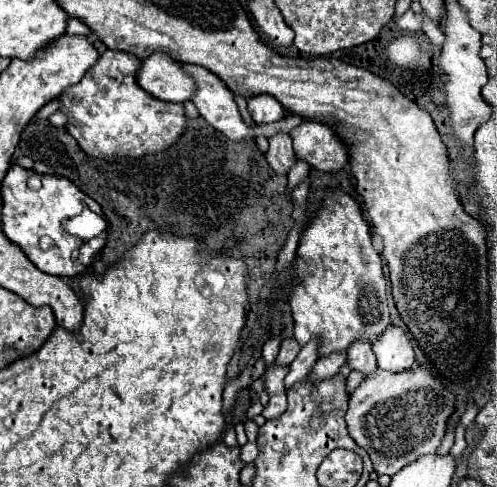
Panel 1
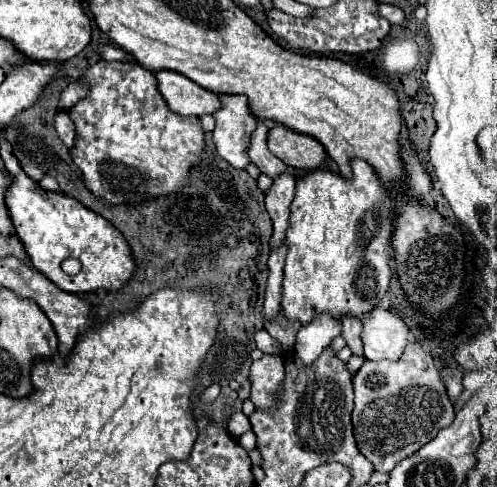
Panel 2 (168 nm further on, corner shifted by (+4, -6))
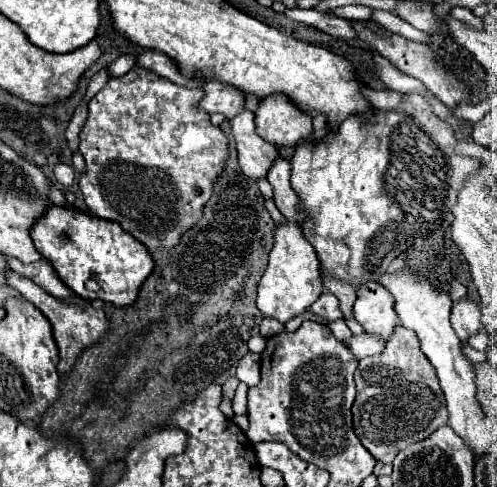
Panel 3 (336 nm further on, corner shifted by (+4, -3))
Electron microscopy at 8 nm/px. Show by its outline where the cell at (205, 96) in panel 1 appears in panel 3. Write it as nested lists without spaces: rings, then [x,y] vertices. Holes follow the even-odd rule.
[[[248,108],[238,112],[230,120],[230,134],[236,140],[236,152],[242,172],[254,180],[264,178],[270,168],[270,160],[278,156],[278,150],[256,134],[254,114]]]

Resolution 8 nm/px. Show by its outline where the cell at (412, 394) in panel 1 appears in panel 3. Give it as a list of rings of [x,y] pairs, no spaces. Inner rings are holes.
[[[404,326],[396,328],[380,354],[360,360],[354,380],[358,390],[352,406],[354,432],[368,452],[384,464],[392,464],[400,450],[428,438],[448,422],[448,408],[434,366],[420,350],[418,336]]]

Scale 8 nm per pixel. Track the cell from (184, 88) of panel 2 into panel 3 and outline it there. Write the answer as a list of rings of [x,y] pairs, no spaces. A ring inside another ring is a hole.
[[[212,80],[212,82],[202,84],[200,88],[204,96],[196,104],[196,108],[202,112],[208,112],[208,114],[220,112],[230,120],[232,116],[236,116],[238,110],[244,108],[246,98],[242,96],[242,92],[238,92],[236,88],[230,88],[228,84],[218,84],[216,80]]]

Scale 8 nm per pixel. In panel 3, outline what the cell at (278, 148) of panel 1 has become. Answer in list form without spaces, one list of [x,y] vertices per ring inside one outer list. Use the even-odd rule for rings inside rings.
[[[284,218],[284,224],[276,226],[274,232],[274,248],[270,252],[270,264],[258,284],[258,308],[264,314],[264,318],[274,318],[282,324],[296,318],[298,314],[306,312],[310,304],[318,300],[318,296],[324,290],[320,272],[318,272],[318,256],[306,240],[302,240],[302,232],[298,228],[298,222]]]

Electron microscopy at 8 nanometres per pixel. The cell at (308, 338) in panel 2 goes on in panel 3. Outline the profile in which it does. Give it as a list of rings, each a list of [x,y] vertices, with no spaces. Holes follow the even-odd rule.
[[[324,292],[324,294],[308,308],[308,312],[314,314],[314,316],[324,318],[326,322],[334,322],[334,320],[342,318],[342,312],[340,312],[340,308],[338,308],[338,298],[336,298],[334,294],[330,294],[330,292]]]

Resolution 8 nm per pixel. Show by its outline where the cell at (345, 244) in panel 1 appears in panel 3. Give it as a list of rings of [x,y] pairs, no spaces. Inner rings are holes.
[[[406,94],[404,102],[394,110],[394,112],[378,112],[374,110],[374,114],[370,118],[360,118],[360,116],[352,116],[346,118],[340,128],[336,132],[328,132],[326,140],[318,142],[318,144],[302,144],[302,148],[296,148],[296,154],[292,158],[292,188],[300,198],[300,210],[306,212],[306,218],[302,222],[302,234],[304,238],[314,246],[318,260],[320,260],[320,272],[324,276],[332,276],[338,280],[344,280],[348,284],[352,284],[354,288],[362,288],[366,282],[378,282],[382,274],[386,274],[388,264],[402,252],[406,252],[406,248],[420,236],[434,232],[440,228],[440,224],[444,222],[444,214],[450,212],[450,208],[456,202],[456,194],[458,188],[462,188],[462,180],[468,174],[474,174],[478,170],[478,162],[472,158],[462,158],[462,156],[454,156],[454,132],[452,128],[442,122],[436,114],[432,114],[430,106],[426,104],[426,100],[422,96],[416,94]]]

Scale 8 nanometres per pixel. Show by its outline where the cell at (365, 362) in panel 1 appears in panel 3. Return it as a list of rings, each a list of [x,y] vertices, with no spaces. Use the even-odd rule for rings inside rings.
[[[324,280],[324,286],[340,300],[340,310],[346,320],[354,318],[352,306],[356,300],[356,290],[350,284],[342,284],[342,280]]]

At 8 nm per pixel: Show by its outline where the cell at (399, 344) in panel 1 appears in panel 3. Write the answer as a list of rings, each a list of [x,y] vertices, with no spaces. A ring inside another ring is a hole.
[[[376,282],[358,290],[354,318],[364,326],[366,334],[378,336],[382,342],[388,342],[396,326],[400,326],[400,318],[394,310],[394,298],[384,286]]]

